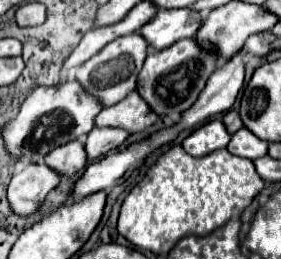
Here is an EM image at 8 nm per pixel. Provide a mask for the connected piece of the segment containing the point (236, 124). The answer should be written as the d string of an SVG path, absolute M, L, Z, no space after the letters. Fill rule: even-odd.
M233 109L225 113L223 123L225 123L225 127L227 127L227 131L229 131L231 135L243 127L243 123L241 123L241 119L239 119L239 113L237 113L237 111L233 111Z

